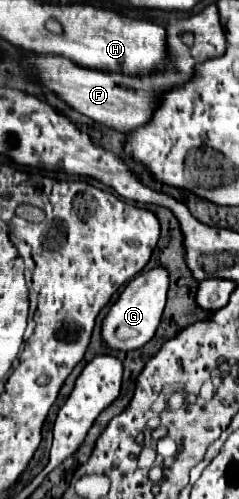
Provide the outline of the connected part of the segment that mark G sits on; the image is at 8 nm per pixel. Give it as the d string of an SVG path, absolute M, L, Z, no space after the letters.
M156 265L154 269L136 275L124 287L124 291L120 293L120 299L112 305L108 317L104 319L102 339L108 343L108 347L118 349L118 351L132 351L132 349L140 349L144 343L148 343L160 325L168 287L170 287L170 277L168 277L168 269L164 269L164 265Z

